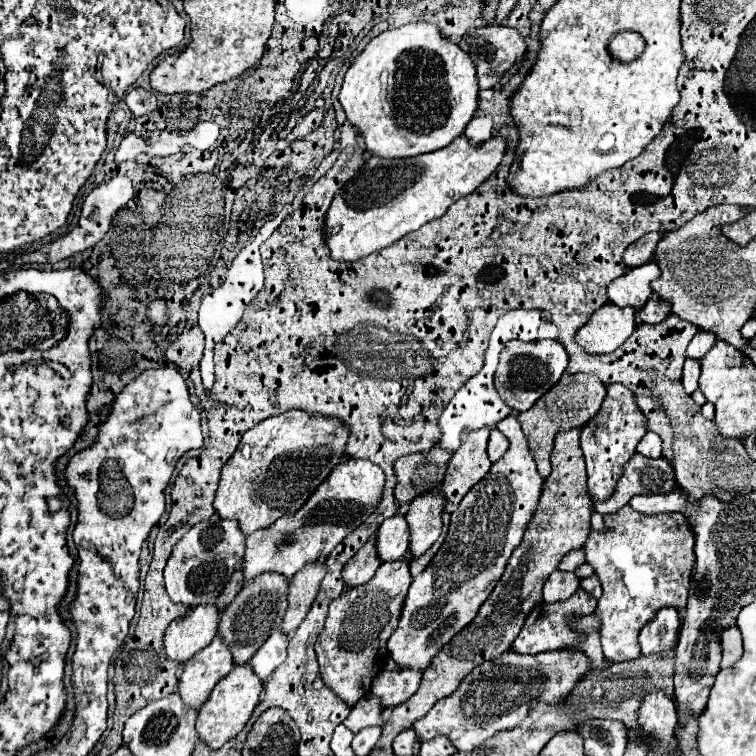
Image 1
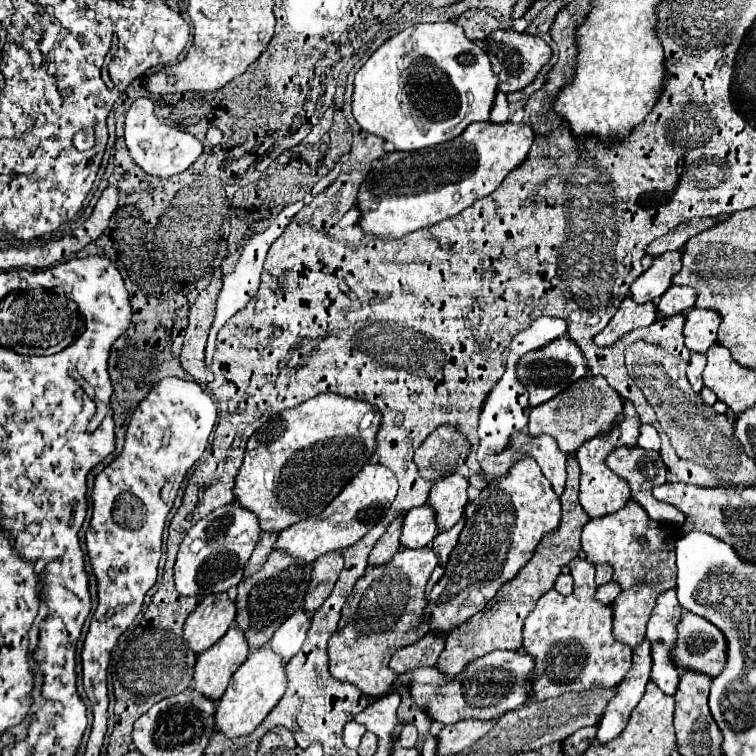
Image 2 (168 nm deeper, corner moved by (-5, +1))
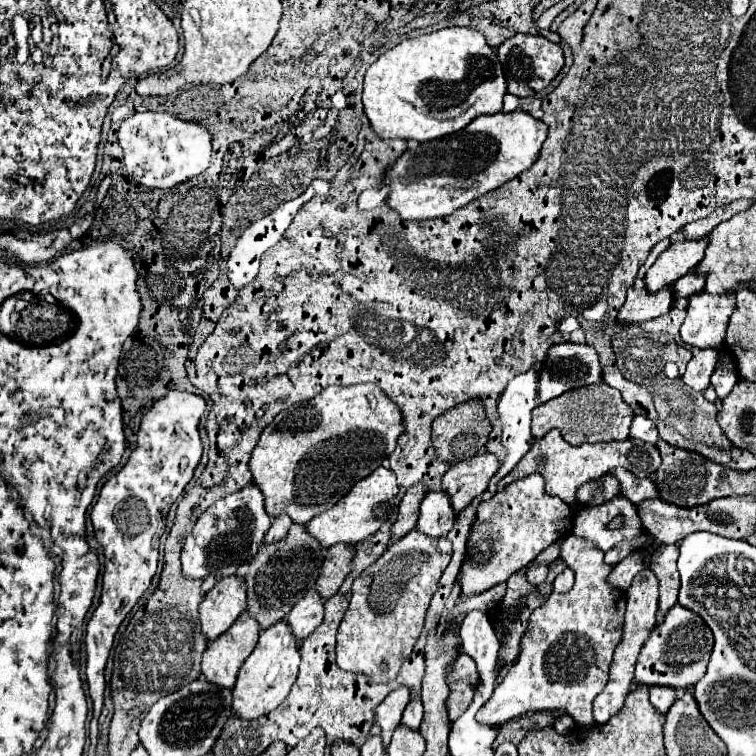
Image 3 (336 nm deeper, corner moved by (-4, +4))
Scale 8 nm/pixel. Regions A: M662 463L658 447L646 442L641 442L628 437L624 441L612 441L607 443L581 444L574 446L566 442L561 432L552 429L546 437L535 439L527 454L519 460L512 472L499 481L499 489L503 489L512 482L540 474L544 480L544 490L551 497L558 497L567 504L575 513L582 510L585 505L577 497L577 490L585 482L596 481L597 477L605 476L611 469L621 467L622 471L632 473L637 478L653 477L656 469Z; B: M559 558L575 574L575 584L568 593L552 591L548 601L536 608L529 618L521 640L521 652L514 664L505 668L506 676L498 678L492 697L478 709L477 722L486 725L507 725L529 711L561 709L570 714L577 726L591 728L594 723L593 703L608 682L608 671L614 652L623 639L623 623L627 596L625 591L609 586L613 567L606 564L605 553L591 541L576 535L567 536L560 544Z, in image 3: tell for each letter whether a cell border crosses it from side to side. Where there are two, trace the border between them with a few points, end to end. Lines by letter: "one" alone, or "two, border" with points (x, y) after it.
A: one
B: one

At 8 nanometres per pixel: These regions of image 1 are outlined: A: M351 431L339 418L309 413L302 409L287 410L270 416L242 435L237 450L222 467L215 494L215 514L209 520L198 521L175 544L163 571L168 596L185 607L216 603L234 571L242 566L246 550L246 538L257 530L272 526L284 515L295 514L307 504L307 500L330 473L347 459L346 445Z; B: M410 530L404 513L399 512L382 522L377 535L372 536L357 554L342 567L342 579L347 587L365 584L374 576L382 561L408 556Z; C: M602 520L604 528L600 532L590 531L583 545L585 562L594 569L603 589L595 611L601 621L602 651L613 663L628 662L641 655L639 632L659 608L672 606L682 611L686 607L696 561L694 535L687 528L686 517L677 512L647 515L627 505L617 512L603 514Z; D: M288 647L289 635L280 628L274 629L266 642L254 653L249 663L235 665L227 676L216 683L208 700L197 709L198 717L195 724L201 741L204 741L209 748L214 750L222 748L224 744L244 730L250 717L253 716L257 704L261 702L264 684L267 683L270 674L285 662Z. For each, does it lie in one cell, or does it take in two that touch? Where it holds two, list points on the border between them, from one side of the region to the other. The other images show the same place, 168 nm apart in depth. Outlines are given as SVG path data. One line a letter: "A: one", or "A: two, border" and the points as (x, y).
A: two, border (215, 513), (225, 518), (236, 519), (239, 528), (246, 537)
B: two, border (377, 535), (376, 550), (377, 555), (382, 560)
C: one
D: two, border (248, 663), (256, 673), (264, 683)

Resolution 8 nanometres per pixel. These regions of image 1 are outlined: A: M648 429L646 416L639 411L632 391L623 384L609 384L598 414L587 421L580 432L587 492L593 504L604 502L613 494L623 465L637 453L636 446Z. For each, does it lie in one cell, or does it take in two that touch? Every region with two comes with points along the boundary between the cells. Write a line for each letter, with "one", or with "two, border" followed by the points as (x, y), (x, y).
A: one

